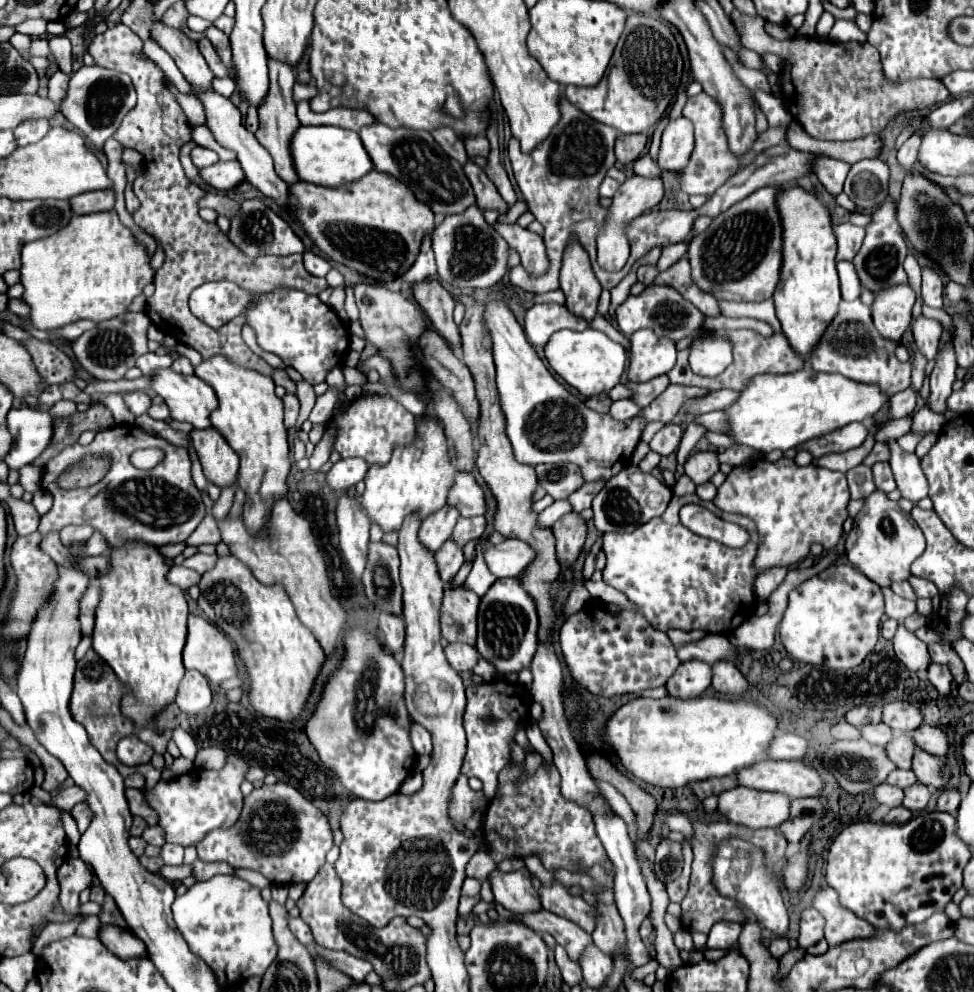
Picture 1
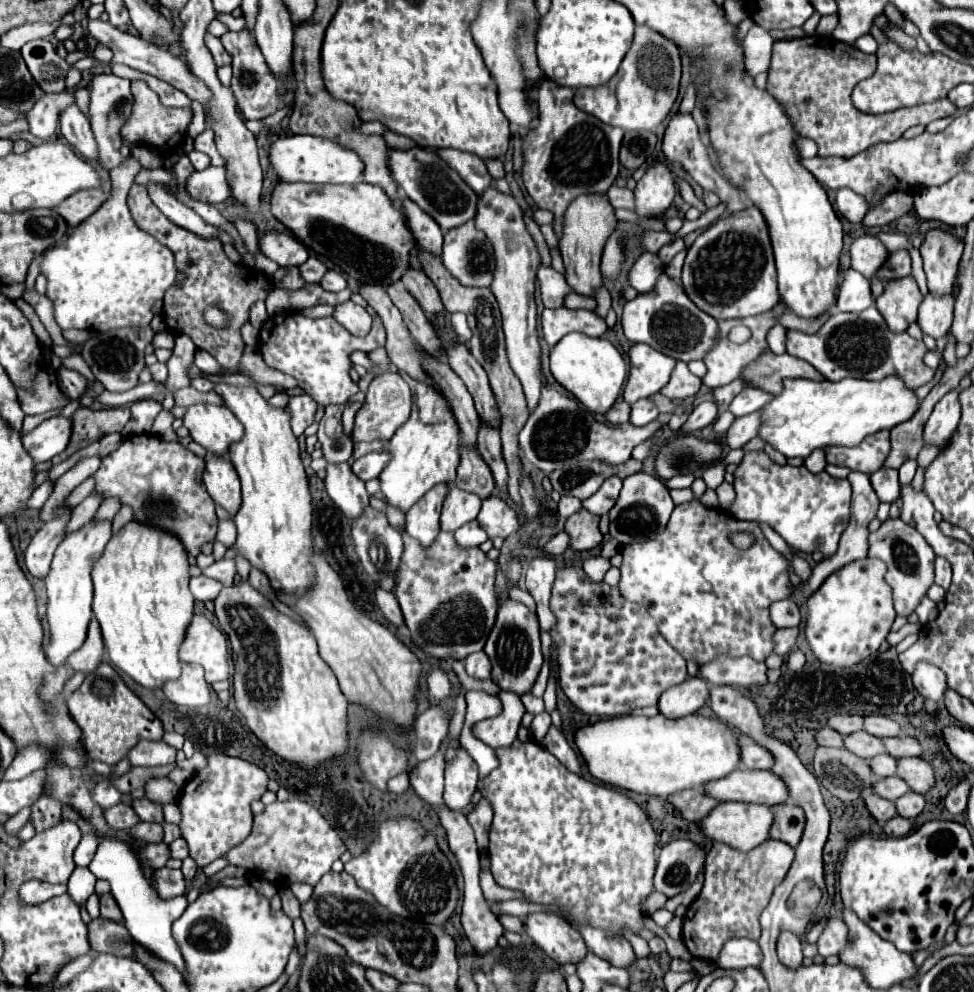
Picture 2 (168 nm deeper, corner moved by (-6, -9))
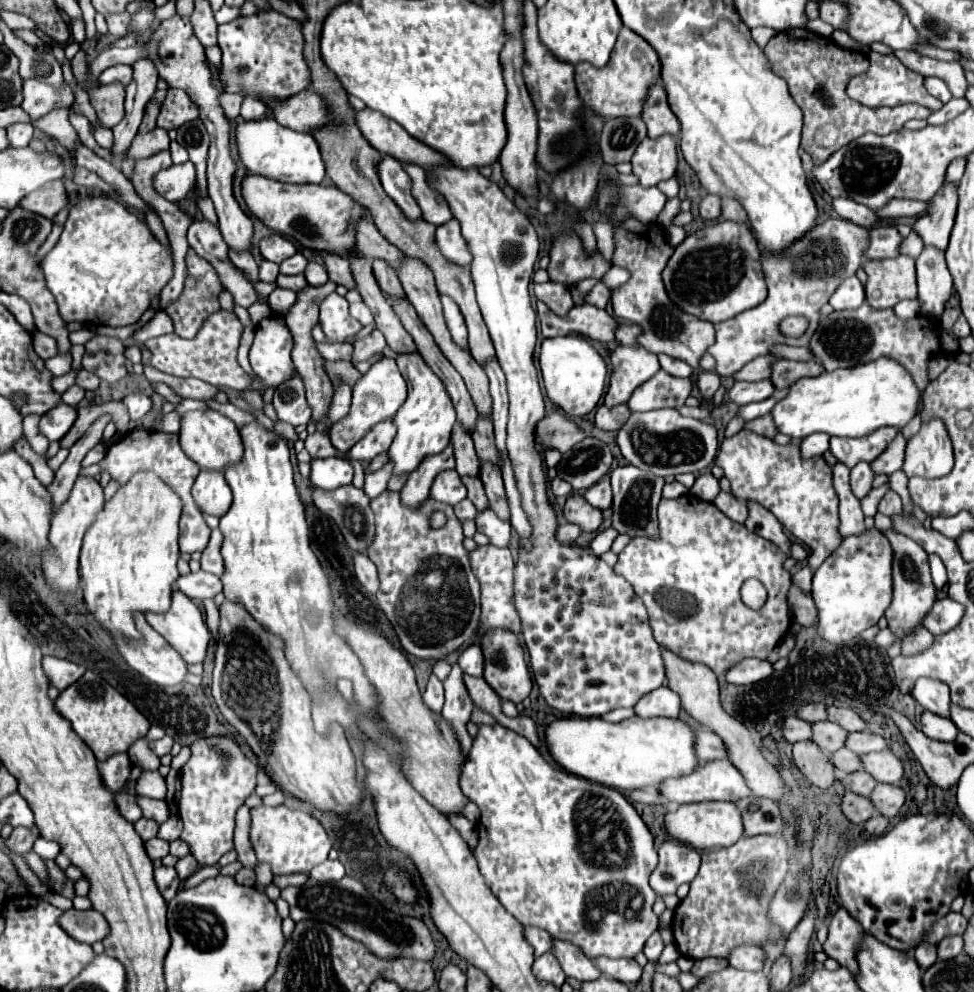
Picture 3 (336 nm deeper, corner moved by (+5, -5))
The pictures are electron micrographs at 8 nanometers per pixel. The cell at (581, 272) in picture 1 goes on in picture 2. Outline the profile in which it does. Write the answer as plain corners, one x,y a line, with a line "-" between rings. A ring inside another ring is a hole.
578,196
578,200
570,204
566,212
564,236
560,240
560,252
566,268
566,282
572,292
594,298
596,290
604,286
604,280
600,276
600,256
606,236
610,236
610,224
614,224
614,220
614,208
608,200
602,200
602,196

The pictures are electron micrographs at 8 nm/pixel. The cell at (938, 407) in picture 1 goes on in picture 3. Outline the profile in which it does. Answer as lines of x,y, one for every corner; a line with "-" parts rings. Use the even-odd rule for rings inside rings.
931,420
927,424
923,424
919,434
915,434
907,442
905,462
903,462
901,470
907,474
907,478
911,478
911,476
941,478
941,476
947,476
951,472
951,468
953,468
953,448
951,448
951,440
947,436
947,430
945,430
943,422
941,420

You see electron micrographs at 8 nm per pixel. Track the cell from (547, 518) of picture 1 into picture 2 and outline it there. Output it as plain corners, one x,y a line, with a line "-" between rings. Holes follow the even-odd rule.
562,496
560,504
558,504
558,514
566,520
570,518
574,512
578,512
582,508
582,502
580,500
574,500
572,496

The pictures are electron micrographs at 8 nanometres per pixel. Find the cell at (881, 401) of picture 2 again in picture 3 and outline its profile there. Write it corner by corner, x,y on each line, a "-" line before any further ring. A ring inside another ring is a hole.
877,358
867,364
857,364
853,368
837,368
833,372
823,372
813,378
801,378
789,388
789,396
775,404
773,408
773,420
779,428
779,432
789,434
791,438
805,438
813,432
827,432
829,436
867,436
883,426
897,426
903,428
919,408
921,392
917,390
911,374
905,370
903,364
899,364
893,358

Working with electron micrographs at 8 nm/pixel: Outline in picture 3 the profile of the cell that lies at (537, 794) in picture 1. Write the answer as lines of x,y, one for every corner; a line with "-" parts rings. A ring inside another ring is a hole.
481,724
479,726
479,732
473,738
473,746
471,746
469,756
465,760
465,766
463,766
461,790
481,810
481,818
477,822
479,844
473,850
473,854
479,862
479,870
481,870
487,886
491,888
491,892
497,896
497,900
505,906
505,910
513,918
517,918
523,926
537,926
541,930
547,930
555,940
575,944
589,960
599,958
599,956
633,958
643,950
647,938
657,930
657,924
659,924
659,918
653,912
653,904
655,904
657,896
655,896
653,888
649,888
649,884
647,884
651,872
657,866
657,850
653,848
653,836
651,836
649,828
645,826
641,816
635,812
635,808
627,802
627,798
621,792
617,792
613,788
607,788
603,784
589,782
585,778
579,778
575,774
569,774
569,772
545,762
541,758
541,754
537,752
537,748
527,738
519,736
517,732
513,732
513,730
509,730
501,724
491,724
491,726

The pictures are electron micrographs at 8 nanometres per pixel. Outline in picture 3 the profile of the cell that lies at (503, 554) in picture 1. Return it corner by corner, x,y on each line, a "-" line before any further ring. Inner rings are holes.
561,524
557,530
557,538
563,544
575,544
579,536
581,536
581,528
577,524

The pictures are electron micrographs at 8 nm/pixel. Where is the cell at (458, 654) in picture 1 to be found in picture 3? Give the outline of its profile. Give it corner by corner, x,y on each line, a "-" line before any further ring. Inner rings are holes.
471,644
459,654
459,666
469,676
483,676
483,652
481,646

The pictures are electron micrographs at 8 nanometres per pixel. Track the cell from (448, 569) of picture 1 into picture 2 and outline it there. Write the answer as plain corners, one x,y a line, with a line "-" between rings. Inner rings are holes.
472,520
470,524
464,524
462,528
458,528
454,538
456,538
456,544
460,550
470,550
470,548
476,548
482,542
486,542
488,534
482,532
482,528
478,528
476,520

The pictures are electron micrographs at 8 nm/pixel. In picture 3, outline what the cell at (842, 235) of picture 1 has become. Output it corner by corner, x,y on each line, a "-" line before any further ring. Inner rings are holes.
879,226
879,228
869,230
869,234
871,234
871,244
865,254
867,258
883,260
883,258
899,256
903,236
899,234
899,230
895,226

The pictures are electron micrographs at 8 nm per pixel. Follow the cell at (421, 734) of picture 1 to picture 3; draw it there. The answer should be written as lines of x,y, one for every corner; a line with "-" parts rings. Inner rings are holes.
431,674
429,682
427,682
427,690
423,694
423,700
429,708
441,712
441,708
443,708
443,682
435,674

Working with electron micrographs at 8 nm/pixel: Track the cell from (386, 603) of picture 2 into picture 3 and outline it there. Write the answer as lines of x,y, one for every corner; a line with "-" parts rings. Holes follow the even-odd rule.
353,552
353,562
355,562
355,574
357,580
363,584
363,588
371,594
377,592
379,588
379,580
377,580
377,568
375,564
369,560
367,554
363,552

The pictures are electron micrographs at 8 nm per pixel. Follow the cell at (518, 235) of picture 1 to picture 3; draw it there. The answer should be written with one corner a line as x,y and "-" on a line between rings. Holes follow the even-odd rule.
547,282
547,284
535,284
535,296
537,300
545,302
551,312
557,316
567,316
567,312
573,308
573,298
569,294
567,286

